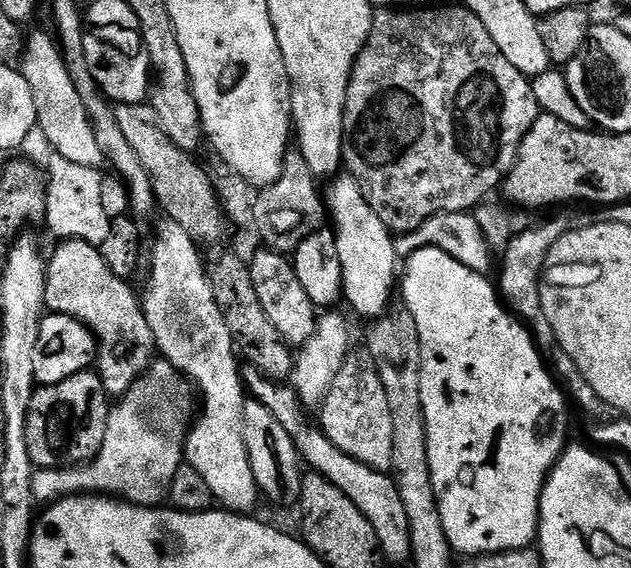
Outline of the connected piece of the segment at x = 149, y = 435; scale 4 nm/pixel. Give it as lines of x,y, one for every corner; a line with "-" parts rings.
165,359
151,364
146,373
123,397
117,398
110,410
108,427
104,431
104,447
94,456
94,460
81,467
64,469
40,469
32,479
32,495
35,502
53,503
71,495
113,495
129,501
131,505
162,507
167,504
170,484
186,456
186,434
192,428
192,418
196,413
196,401
190,398
192,389
181,373

